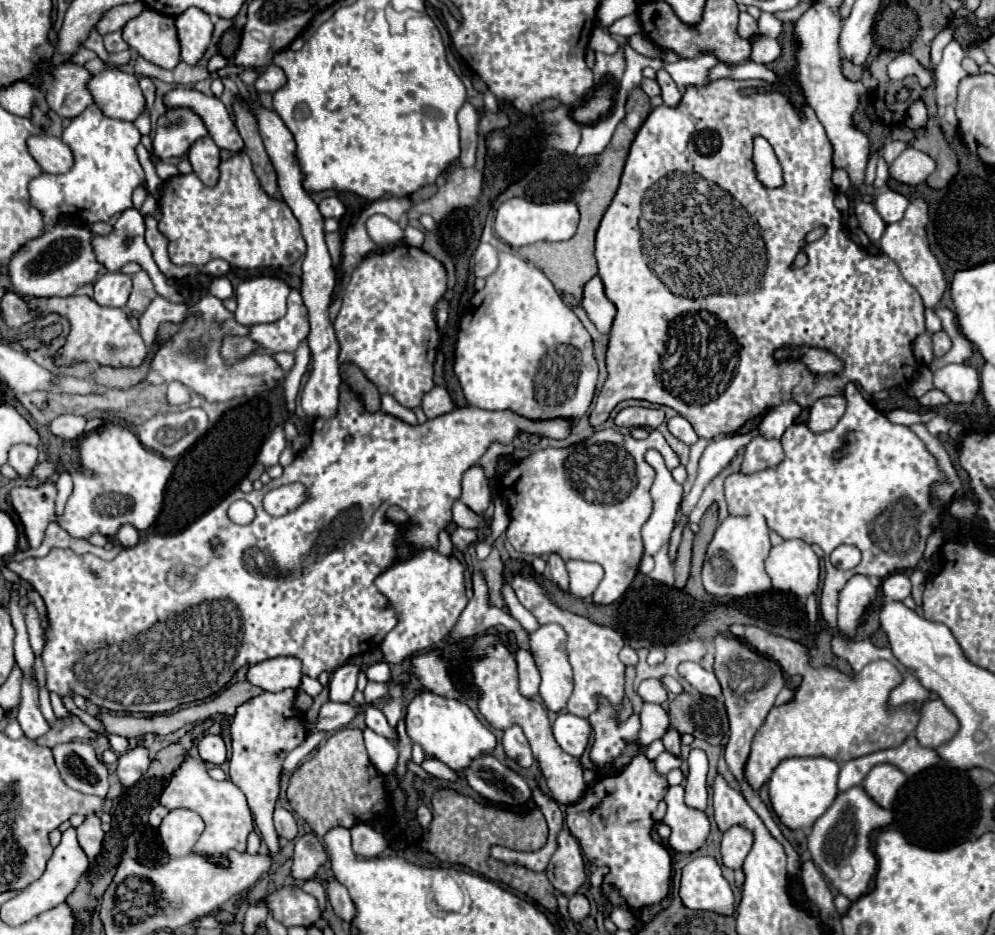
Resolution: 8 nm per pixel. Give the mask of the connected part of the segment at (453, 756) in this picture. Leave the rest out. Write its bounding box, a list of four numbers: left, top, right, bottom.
[405,692,497,772]

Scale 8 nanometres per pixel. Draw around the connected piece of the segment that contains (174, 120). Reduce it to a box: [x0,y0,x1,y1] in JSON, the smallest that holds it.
[153,108,209,158]

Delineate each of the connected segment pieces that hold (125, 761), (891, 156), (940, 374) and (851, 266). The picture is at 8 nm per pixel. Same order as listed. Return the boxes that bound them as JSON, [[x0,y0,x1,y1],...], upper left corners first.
[[117,740,151,786],[883,140,907,164],[933,364,979,402],[589,78,925,440]]

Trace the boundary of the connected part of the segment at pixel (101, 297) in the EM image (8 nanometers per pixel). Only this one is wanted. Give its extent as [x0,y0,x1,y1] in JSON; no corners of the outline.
[93,272,131,308]

